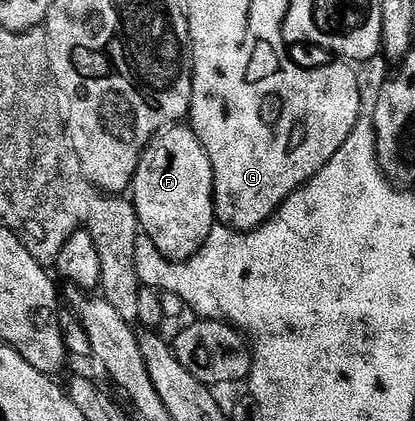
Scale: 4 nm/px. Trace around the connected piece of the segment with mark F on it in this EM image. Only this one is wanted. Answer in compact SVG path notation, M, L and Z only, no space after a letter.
M168 126L144 149L144 157L138 162L136 177L132 179L130 200L136 210L136 219L143 235L154 242L157 250L168 260L183 262L189 260L206 242L217 223L216 207L212 197L212 167L202 142L188 126Z

